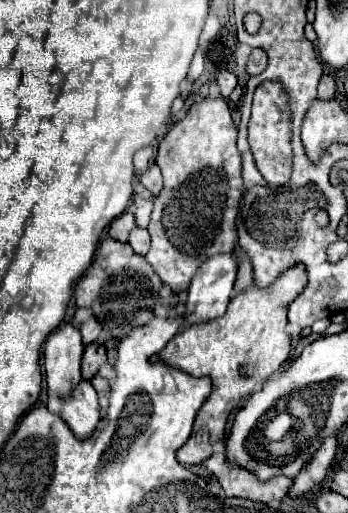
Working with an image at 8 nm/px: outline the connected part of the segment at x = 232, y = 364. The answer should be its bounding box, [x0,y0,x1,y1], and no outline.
[152,265,306,465]

